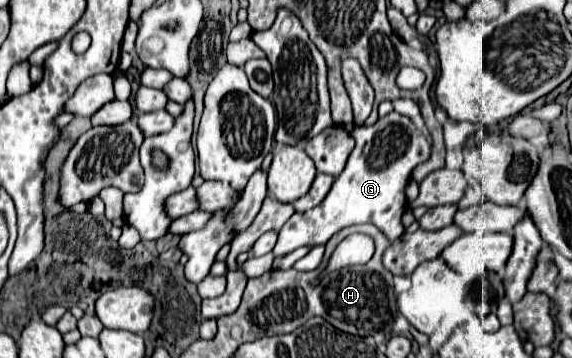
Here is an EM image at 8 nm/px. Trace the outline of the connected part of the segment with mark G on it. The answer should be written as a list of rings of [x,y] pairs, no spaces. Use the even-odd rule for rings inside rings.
[[[399,113],[379,117],[371,127],[355,127],[351,135],[355,137],[355,147],[343,173],[335,179],[331,191],[327,193],[327,199],[311,211],[291,215],[279,231],[277,245],[273,247],[275,257],[287,255],[303,245],[325,245],[339,229],[355,223],[373,223],[389,241],[403,235],[405,229],[401,225],[401,215],[407,205],[403,189],[411,177],[411,171],[429,159],[431,143],[417,131],[411,119]]]

